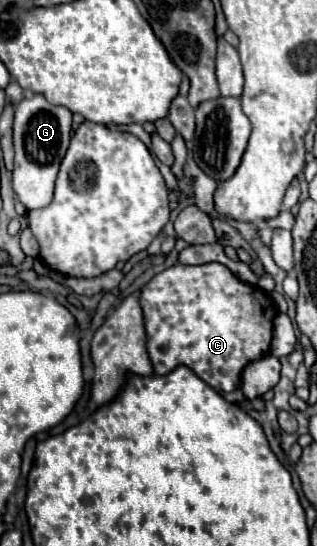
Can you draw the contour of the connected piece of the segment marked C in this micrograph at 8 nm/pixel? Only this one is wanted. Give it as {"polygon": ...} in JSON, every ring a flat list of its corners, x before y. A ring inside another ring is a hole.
{"polygon":[[175,263,143,285,139,303,155,375,167,375,185,365,215,391,231,393,239,387,243,369,271,351,275,303,263,289,239,281,225,265]]}

